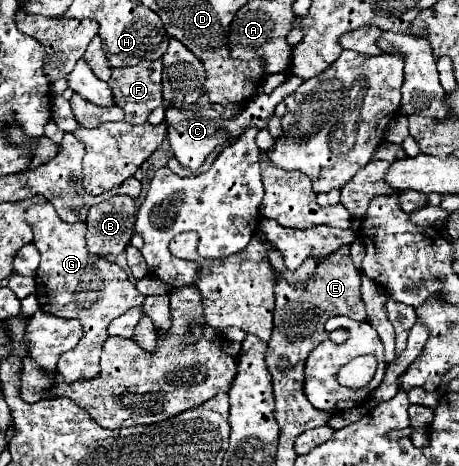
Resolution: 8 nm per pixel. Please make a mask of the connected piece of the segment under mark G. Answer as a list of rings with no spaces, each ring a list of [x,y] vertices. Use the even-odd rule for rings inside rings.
[[[51,202],[29,206],[25,210],[25,222],[31,226],[35,236],[33,244],[41,254],[41,264],[35,274],[37,300],[41,310],[59,318],[77,318],[83,326],[81,342],[75,346],[75,350],[69,350],[59,358],[57,370],[65,382],[93,378],[99,374],[99,356],[107,338],[109,322],[131,308],[141,310],[145,296],[129,282],[125,270],[119,264],[87,250],[85,222],[63,222]]]

